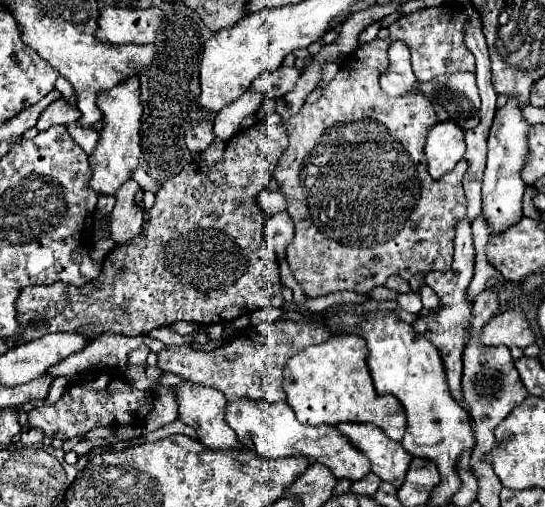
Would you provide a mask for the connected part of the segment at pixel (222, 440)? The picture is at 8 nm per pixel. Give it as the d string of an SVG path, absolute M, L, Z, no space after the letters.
M184 381L184 383L176 385L176 387L172 387L172 391L176 393L176 401L180 405L178 419L196 429L198 441L206 449L212 449L212 451L240 451L240 449L244 449L244 445L236 439L234 429L230 429L230 425L224 421L226 399L218 389L204 387L204 385L192 383L192 381Z

